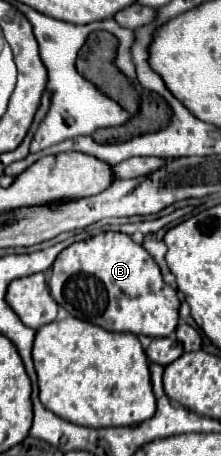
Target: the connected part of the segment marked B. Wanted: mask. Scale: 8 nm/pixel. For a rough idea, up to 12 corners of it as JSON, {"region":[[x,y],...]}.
{"region":[[121,232],[63,250],[49,288],[71,316],[157,338],[181,304]]}

